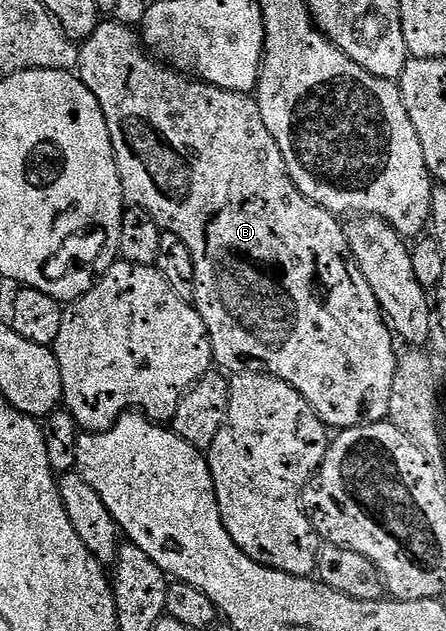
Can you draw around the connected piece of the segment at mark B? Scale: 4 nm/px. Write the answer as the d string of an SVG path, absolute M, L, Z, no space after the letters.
M115 19L101 20L96 30L89 37L83 38L78 49L78 76L80 82L98 101L98 107L106 119L112 144L112 157L116 160L117 173L120 176L120 192L123 200L133 201L131 204L141 214L147 215L155 226L163 232L176 235L192 257L190 281L194 288L191 290L190 297L194 302L194 307L200 312L200 318L204 321L208 332L211 360L213 362L216 360L222 368L229 369L229 374L232 375L269 373L270 376L277 377L279 381L285 381L287 385L294 387L294 391L298 391L298 395L302 395L302 399L306 399L306 403L329 430L339 431L361 424L360 412L364 409L364 400L367 399L368 392L379 383L380 376L387 369L387 373L389 372L393 364L392 341L394 342L394 337L388 326L384 324L380 310L375 308L373 302L365 296L354 276L353 266L346 256L341 222L336 222L339 220L333 214L327 213L325 209L318 207L310 199L306 199L294 187L288 173L284 170L284 160L270 131L266 131L266 127L260 122L255 100L247 93L235 93L222 87L205 85L203 81L177 73L175 69L169 69L167 65L149 56L139 36L129 26L122 25Z

